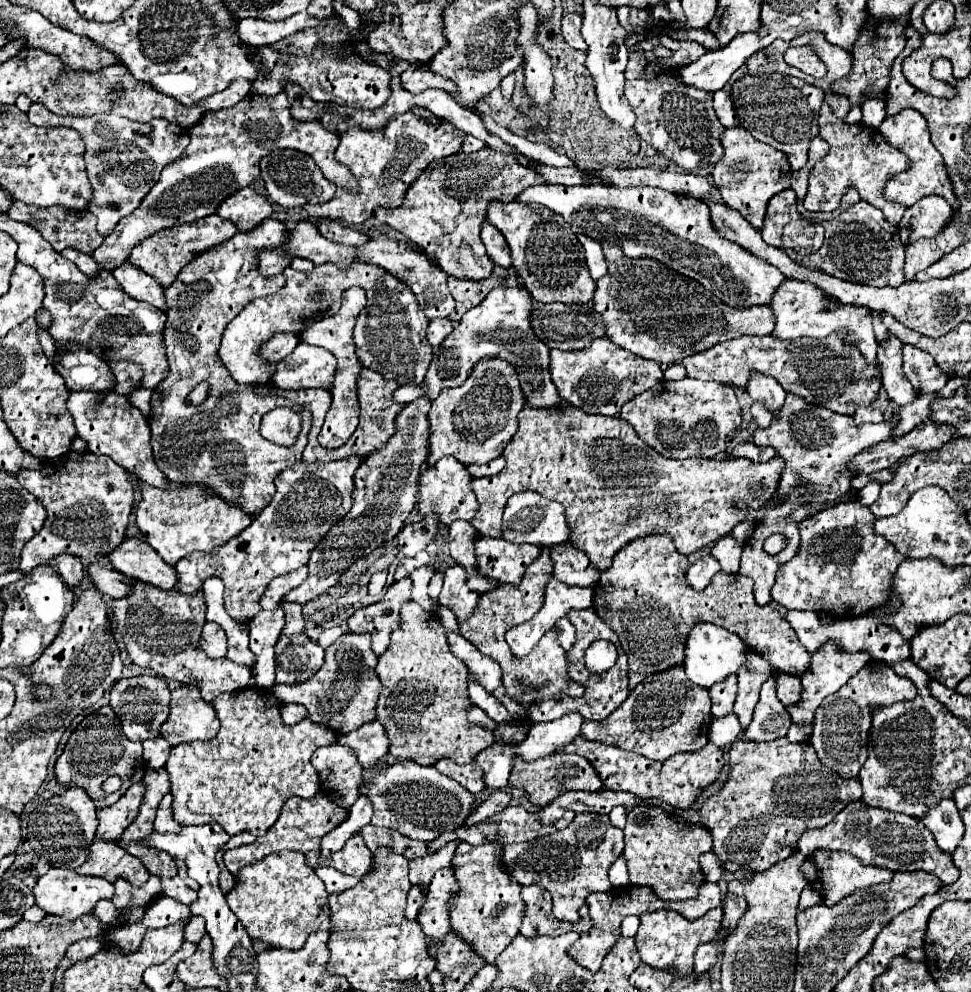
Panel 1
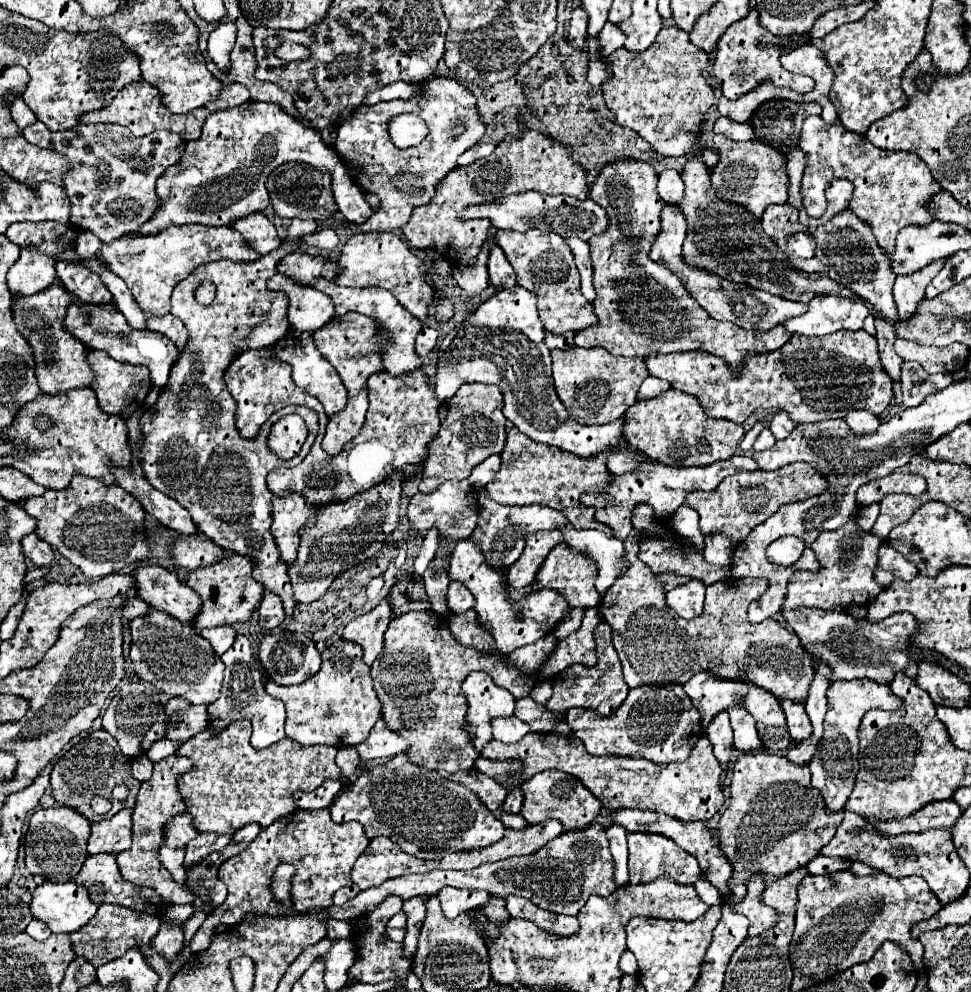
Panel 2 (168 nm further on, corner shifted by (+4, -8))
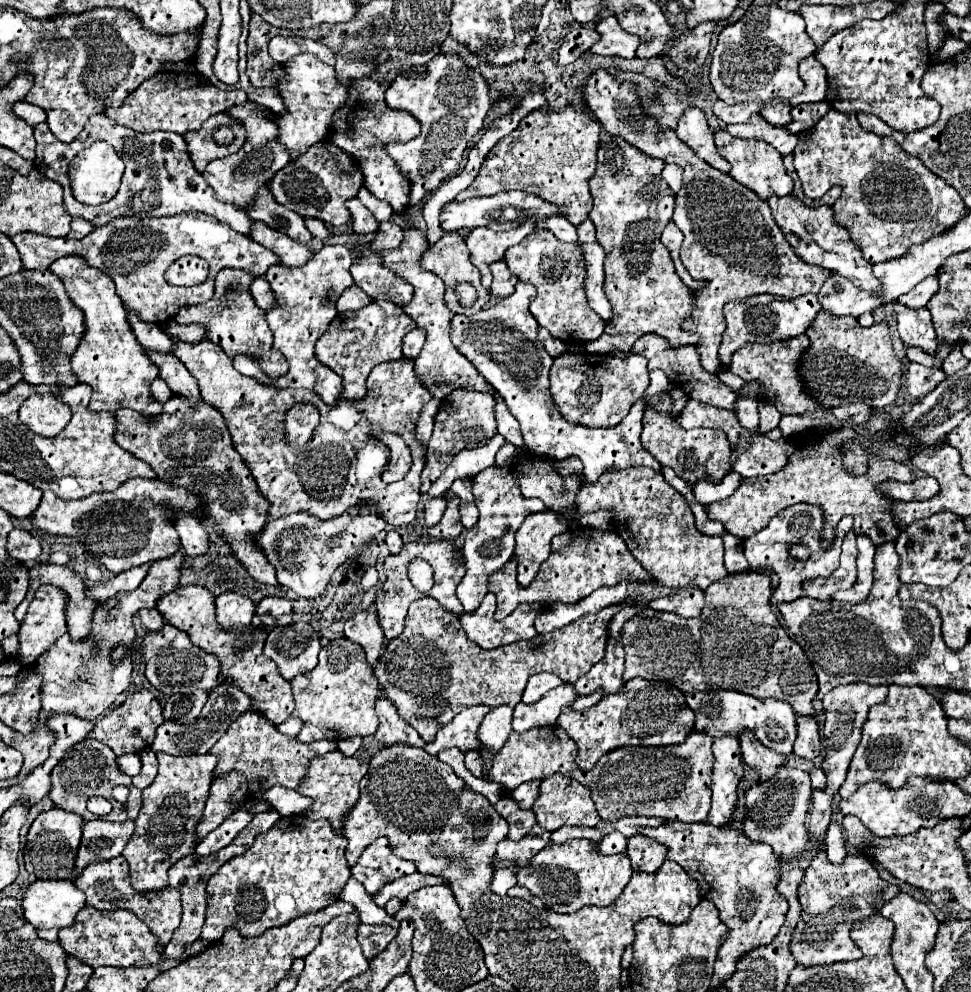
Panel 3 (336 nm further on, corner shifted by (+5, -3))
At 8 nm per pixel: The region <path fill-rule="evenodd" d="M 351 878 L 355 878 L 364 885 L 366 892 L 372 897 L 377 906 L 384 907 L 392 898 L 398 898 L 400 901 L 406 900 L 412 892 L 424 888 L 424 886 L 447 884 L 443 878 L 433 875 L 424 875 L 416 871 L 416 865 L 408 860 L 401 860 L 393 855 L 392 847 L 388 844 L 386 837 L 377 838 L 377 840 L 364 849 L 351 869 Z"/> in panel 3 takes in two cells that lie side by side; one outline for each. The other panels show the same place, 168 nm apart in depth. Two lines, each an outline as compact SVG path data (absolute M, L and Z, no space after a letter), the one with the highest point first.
M380 837L364 849L351 869L351 878L358 880L366 892L374 896L384 885L413 872L416 872L416 865L393 855L386 837Z
M416 871L384 885L378 893L371 897L377 906L384 907L392 898L403 901L406 900L407 896L412 895L412 892L416 892L416 890L420 890L424 886L438 884L447 884L447 881L440 877L424 875L420 871Z

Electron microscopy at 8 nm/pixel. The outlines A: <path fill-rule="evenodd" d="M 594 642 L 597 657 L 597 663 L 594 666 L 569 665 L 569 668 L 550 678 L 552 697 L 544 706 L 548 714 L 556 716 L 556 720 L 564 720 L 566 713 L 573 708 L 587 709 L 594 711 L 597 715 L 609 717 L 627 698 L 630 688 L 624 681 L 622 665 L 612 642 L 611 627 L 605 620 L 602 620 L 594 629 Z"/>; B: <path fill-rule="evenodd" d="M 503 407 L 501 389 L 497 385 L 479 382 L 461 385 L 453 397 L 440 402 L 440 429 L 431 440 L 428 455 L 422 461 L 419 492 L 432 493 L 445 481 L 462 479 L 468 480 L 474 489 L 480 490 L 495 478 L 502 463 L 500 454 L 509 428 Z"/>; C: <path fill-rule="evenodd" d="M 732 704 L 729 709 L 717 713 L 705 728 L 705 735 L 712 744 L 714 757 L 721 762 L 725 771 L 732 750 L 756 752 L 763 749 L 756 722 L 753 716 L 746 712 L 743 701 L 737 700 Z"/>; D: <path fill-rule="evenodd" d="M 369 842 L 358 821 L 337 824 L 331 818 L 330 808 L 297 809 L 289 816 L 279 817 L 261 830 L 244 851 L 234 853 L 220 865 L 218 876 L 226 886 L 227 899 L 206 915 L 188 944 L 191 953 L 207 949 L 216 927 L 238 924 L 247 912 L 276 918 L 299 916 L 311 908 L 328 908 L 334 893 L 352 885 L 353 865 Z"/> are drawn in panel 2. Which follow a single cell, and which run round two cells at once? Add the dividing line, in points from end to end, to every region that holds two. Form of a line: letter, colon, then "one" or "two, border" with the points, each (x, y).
A: one
B: two, border (499, 454), (495, 453), (487, 456), (470, 472), (467, 477), (468, 479)
C: two, border (727, 710), (729, 724), (733, 732), (733, 746), (735, 748)
D: two, border (300, 913), (289, 896), (294, 869), (282, 861), (272, 871), (269, 883), (282, 915)

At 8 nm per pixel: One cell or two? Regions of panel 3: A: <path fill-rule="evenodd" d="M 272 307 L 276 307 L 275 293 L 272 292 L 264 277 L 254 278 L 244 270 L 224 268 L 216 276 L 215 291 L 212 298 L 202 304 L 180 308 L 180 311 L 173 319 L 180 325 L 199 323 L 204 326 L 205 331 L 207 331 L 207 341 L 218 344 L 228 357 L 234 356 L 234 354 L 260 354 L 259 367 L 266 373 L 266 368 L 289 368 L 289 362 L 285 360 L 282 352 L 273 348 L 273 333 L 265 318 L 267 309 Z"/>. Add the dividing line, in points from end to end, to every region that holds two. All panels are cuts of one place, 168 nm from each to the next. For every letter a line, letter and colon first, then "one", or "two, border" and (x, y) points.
A: two, border (255, 278), (249, 284), (249, 294), (265, 311)

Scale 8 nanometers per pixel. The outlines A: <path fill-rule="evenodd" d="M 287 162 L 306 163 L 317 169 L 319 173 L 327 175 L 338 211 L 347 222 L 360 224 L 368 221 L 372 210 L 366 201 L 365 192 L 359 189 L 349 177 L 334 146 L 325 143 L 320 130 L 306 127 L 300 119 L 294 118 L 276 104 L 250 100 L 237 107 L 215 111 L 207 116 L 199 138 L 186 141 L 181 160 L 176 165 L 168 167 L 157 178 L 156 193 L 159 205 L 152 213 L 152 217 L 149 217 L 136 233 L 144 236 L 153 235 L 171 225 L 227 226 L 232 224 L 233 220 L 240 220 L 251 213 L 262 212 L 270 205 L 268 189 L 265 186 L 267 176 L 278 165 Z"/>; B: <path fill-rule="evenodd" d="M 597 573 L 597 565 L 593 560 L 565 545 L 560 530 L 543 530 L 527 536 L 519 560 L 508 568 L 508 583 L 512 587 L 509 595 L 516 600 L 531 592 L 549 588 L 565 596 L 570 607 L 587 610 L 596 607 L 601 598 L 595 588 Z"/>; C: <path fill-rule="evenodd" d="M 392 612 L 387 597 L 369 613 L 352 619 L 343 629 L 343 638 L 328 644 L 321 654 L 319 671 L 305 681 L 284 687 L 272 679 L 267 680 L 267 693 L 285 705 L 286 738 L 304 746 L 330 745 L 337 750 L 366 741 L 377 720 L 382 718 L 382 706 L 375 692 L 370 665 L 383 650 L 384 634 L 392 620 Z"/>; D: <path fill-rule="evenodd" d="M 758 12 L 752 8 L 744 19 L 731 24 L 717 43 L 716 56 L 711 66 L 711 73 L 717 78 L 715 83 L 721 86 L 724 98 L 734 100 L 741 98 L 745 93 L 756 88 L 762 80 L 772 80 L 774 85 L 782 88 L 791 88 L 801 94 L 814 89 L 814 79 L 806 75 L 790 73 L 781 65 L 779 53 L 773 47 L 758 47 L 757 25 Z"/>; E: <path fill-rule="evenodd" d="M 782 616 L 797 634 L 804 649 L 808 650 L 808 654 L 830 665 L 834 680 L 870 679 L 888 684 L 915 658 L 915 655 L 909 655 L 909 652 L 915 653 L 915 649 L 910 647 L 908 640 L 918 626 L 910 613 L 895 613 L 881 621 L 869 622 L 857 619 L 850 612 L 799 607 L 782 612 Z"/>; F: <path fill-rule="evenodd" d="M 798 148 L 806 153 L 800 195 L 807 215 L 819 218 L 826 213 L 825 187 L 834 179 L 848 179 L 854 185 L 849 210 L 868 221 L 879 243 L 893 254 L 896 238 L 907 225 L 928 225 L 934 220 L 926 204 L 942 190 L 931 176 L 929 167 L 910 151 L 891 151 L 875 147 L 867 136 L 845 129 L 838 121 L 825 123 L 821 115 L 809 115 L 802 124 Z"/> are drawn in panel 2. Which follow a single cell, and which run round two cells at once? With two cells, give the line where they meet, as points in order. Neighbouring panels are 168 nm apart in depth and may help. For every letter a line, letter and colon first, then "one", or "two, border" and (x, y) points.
A: one
B: two, border (562, 542), (558, 543), (546, 555), (531, 584), (523, 588), (512, 589)
C: two, border (342, 638), (352, 641), (362, 648), (362, 658), (369, 666)
D: one
E: one
F: one

